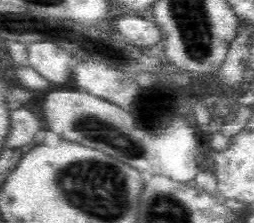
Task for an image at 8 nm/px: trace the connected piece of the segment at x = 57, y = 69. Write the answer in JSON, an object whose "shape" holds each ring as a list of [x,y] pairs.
{"shape":[[[32,42],[28,45],[28,51],[29,66],[38,70],[46,80],[54,84],[64,84],[70,78],[70,60],[73,57],[56,47],[55,43]]]}

